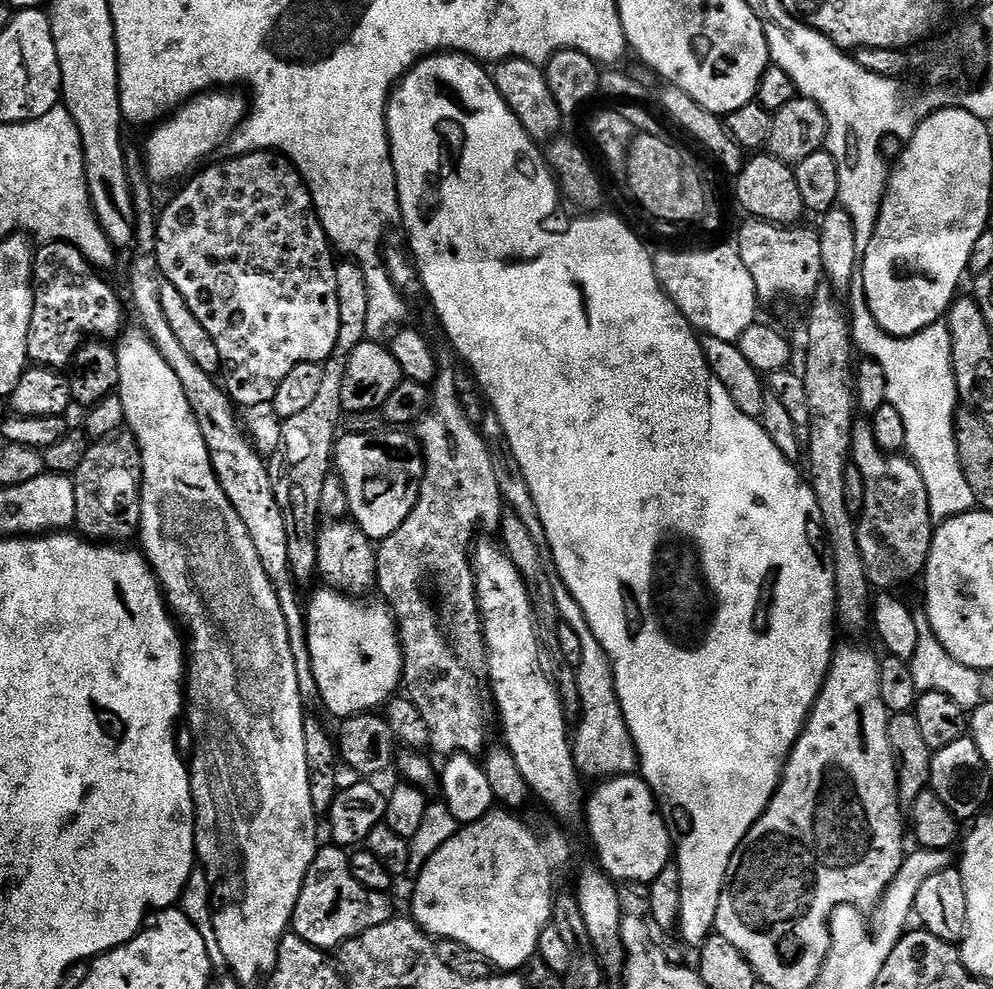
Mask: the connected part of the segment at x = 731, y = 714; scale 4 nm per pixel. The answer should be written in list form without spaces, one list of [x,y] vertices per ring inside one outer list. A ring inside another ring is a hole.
[[[442,52],[433,54],[420,61],[404,76],[396,85],[388,104],[388,139],[392,145],[392,165],[396,171],[396,193],[400,199],[400,220],[408,231],[407,247],[410,249],[417,268],[420,270],[420,283],[423,291],[428,292],[432,299],[432,308],[440,315],[440,324],[448,335],[450,343],[456,347],[456,352],[468,363],[470,371],[476,375],[479,391],[486,397],[491,411],[504,427],[504,439],[512,447],[514,458],[518,466],[522,466],[522,474],[526,474],[526,482],[530,486],[530,494],[534,494],[534,506],[538,506],[538,518],[542,518],[542,526],[546,530],[548,545],[552,551],[554,562],[558,566],[558,574],[562,574],[562,582],[574,594],[578,606],[586,614],[586,622],[590,622],[590,630],[594,630],[594,638],[602,642],[602,650],[612,663],[614,670],[614,682],[618,690],[618,700],[622,702],[622,714],[626,718],[626,726],[630,726],[630,734],[636,743],[636,749],[640,755],[639,775],[652,787],[652,793],[656,796],[656,803],[660,806],[674,841],[674,860],[680,866],[682,874],[682,910],[678,925],[678,936],[685,945],[703,945],[709,936],[713,935],[716,927],[716,915],[722,898],[724,884],[728,881],[728,868],[732,865],[734,854],[740,848],[740,843],[746,838],[746,834],[758,822],[760,815],[768,809],[768,804],[780,787],[780,777],[784,774],[784,765],[788,763],[788,755],[792,752],[796,741],[804,733],[804,725],[808,723],[808,716],[816,704],[818,694],[824,685],[824,679],[828,677],[828,670],[832,666],[834,649],[837,647],[836,632],[838,633],[838,613],[836,611],[836,579],[834,578],[834,566],[832,565],[832,550],[828,547],[828,535],[824,532],[822,522],[822,510],[818,510],[818,498],[814,494],[811,483],[796,469],[797,465],[788,460],[770,442],[770,434],[760,425],[759,420],[750,418],[734,406],[734,398],[718,382],[718,378],[710,370],[706,362],[704,345],[695,328],[689,324],[688,319],[674,306],[672,299],[664,295],[664,288],[658,282],[656,271],[652,265],[653,253],[644,249],[644,244],[619,220],[616,216],[600,216],[604,214],[584,214],[581,220],[576,220],[565,232],[551,232],[544,223],[556,212],[556,203],[561,203],[562,193],[557,185],[556,177],[543,151],[538,149],[537,141],[529,136],[527,130],[518,122],[513,114],[511,106],[504,101],[502,94],[496,89],[496,81],[490,75],[483,63],[473,60],[471,56],[465,56],[458,52]]]

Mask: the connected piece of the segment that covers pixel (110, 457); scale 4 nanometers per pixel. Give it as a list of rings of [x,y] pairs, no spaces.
[[[124,430],[106,440],[89,443],[86,459],[74,473],[74,506],[76,507],[75,531],[92,542],[128,542],[140,531],[140,515],[142,514],[142,498],[140,483],[142,482],[142,458],[136,437]]]

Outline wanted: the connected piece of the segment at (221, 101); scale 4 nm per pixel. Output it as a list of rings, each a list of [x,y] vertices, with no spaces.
[[[209,90],[194,96],[175,115],[151,129],[152,137],[148,140],[146,151],[146,171],[153,181],[187,177],[205,163],[203,160],[207,156],[214,155],[223,144],[225,147],[231,141],[250,111],[249,101],[243,100],[236,92],[239,91]]]

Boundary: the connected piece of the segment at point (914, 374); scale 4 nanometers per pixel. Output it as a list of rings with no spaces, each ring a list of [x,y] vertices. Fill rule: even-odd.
[[[863,286],[853,287],[846,300],[850,305],[852,343],[859,351],[860,348],[864,351],[867,359],[882,366],[886,374],[888,403],[898,410],[898,414],[902,414],[902,423],[906,426],[904,446],[907,455],[918,466],[922,482],[926,482],[933,521],[943,522],[973,511],[977,507],[974,490],[970,490],[970,482],[966,482],[966,474],[962,474],[960,469],[954,438],[958,393],[947,323],[931,324],[914,336],[893,337],[878,326]]]

